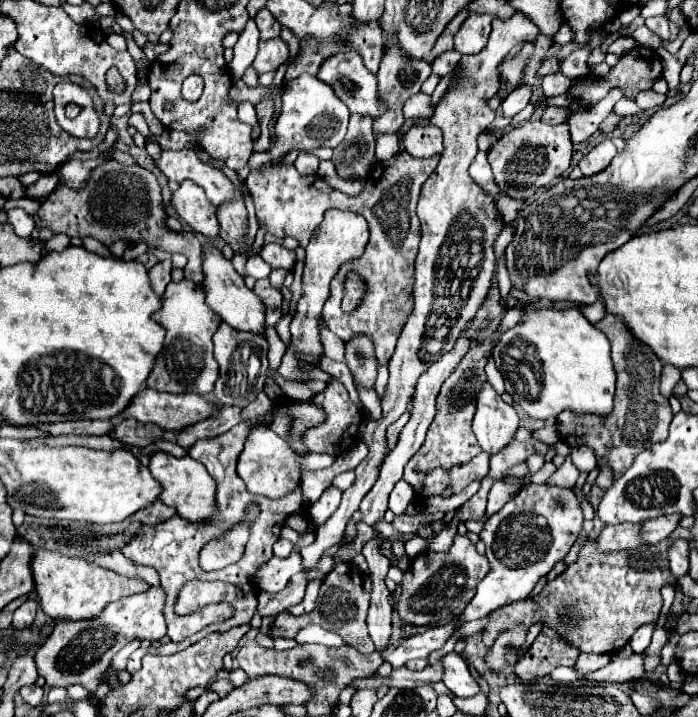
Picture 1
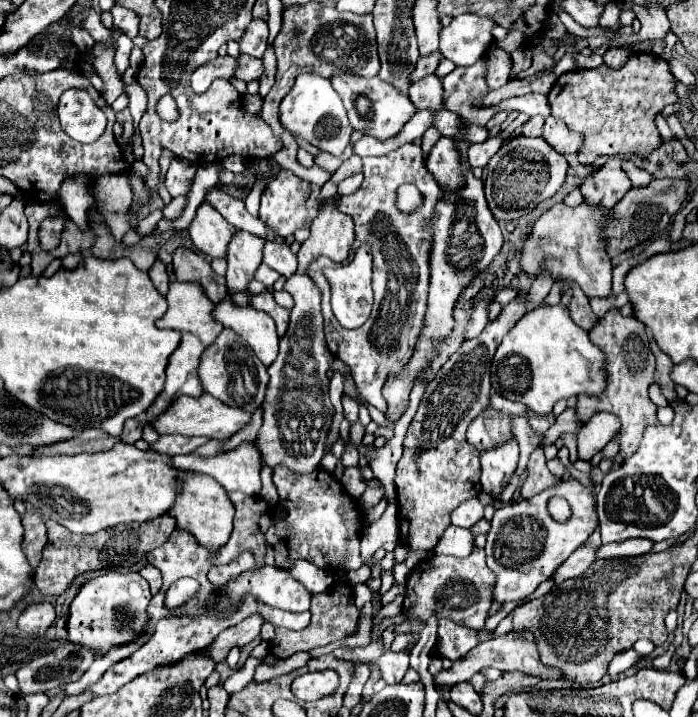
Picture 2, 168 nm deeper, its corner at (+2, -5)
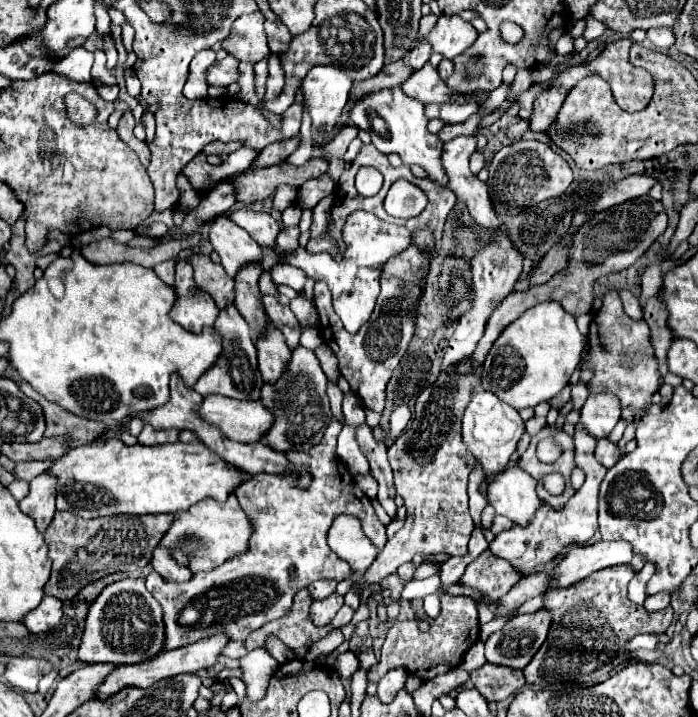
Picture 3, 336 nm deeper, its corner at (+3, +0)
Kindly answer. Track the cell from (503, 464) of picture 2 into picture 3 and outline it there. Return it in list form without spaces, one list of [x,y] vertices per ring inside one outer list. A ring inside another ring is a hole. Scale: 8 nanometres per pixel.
[[[520,464],[508,466],[488,484],[488,504],[496,510],[496,514],[526,526],[540,504],[534,488],[536,480],[526,474]]]

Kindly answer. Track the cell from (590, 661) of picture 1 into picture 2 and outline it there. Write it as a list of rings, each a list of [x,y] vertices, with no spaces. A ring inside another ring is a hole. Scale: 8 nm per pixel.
[[[511,631],[507,635],[501,635],[501,637],[495,637],[495,639],[489,639],[489,641],[479,643],[475,649],[471,649],[471,653],[467,653],[459,661],[455,661],[455,667],[453,669],[441,671],[439,675],[435,675],[433,679],[435,679],[435,685],[439,685],[436,689],[440,699],[448,699],[447,692],[443,690],[445,685],[455,685],[455,683],[461,683],[461,681],[469,681],[475,673],[479,673],[485,667],[495,667],[495,669],[499,669],[503,673],[507,673],[507,671],[521,671],[521,673],[527,673],[527,675],[535,675],[539,679],[559,681],[559,673],[553,671],[553,669],[547,669],[539,661],[535,637],[531,633],[527,633],[527,631]]]

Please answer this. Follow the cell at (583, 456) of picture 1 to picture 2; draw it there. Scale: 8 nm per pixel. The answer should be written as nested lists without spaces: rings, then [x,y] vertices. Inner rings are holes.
[[[595,413],[577,433],[579,459],[591,461],[621,429],[621,421],[611,413]]]

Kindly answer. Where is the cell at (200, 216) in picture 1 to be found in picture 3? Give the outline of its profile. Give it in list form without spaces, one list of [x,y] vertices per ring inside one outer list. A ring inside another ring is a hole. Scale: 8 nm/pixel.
[[[218,216],[208,226],[208,240],[214,252],[218,252],[228,276],[234,276],[242,264],[262,260],[262,248],[232,220]]]

